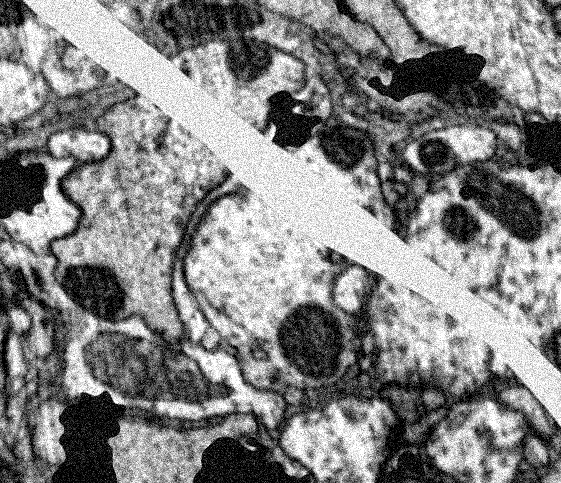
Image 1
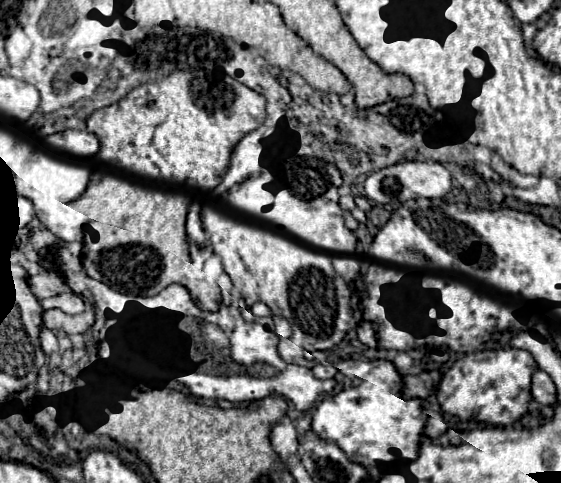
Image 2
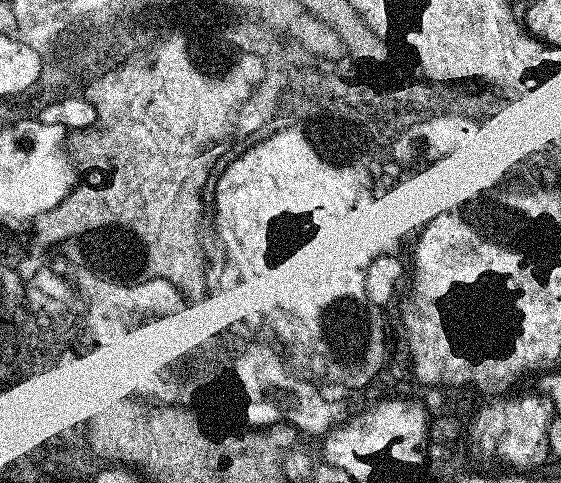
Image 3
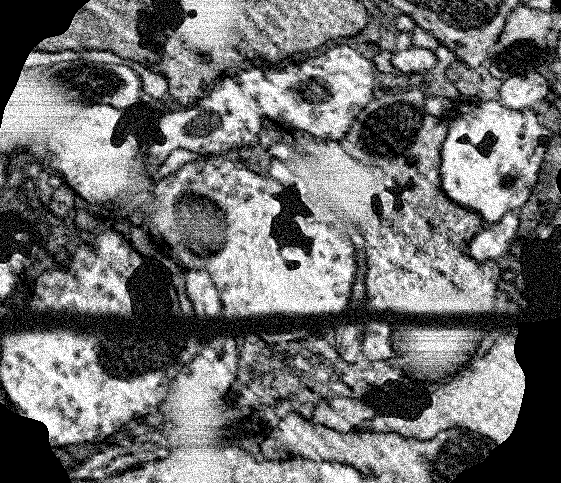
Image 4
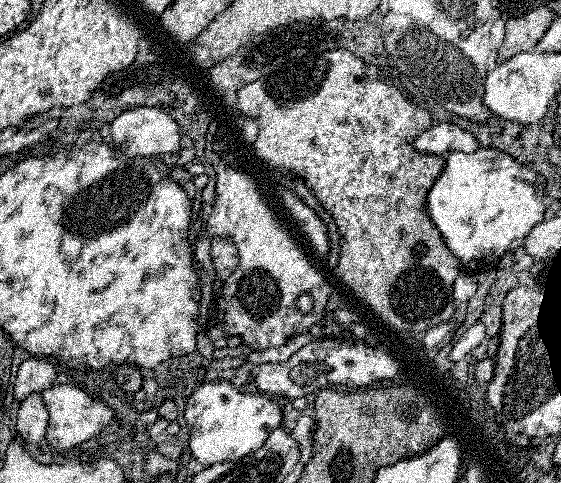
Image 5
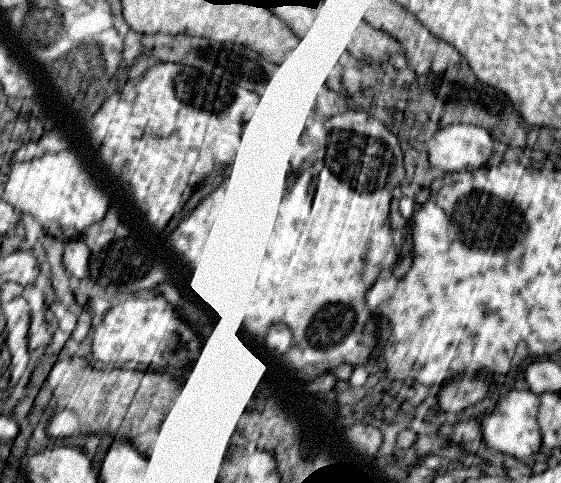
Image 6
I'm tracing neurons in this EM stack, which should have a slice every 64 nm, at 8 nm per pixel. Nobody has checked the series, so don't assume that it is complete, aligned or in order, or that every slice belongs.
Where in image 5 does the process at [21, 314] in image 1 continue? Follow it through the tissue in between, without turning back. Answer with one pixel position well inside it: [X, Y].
[472, 338]

